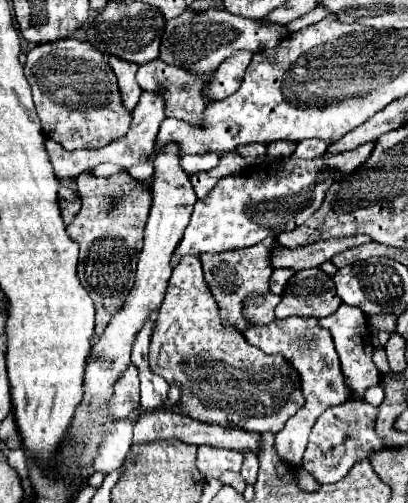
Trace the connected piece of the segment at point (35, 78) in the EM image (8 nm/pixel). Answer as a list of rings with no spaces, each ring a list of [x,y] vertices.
[[[70,37],[70,41],[56,41],[54,45],[36,45],[26,57],[24,75],[32,85],[36,113],[46,137],[74,151],[100,149],[126,135],[132,111],[122,105],[116,75],[90,41]]]

